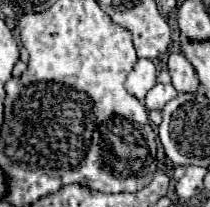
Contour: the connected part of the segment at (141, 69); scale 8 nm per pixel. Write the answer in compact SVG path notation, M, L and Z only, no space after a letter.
M139 59L133 71L127 75L127 91L139 101L143 101L147 91L155 85L155 77L157 77L155 63L149 59Z

